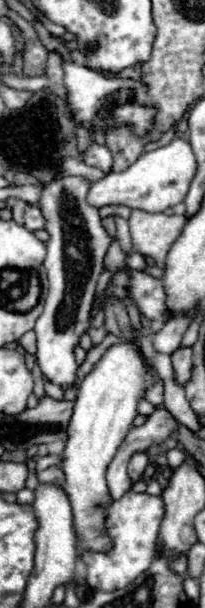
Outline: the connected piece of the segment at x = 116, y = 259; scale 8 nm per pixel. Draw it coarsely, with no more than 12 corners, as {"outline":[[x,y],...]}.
{"outline":[[113,242],[105,268],[117,272],[125,266],[125,252]]}

